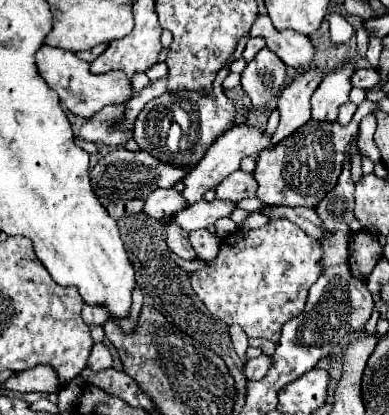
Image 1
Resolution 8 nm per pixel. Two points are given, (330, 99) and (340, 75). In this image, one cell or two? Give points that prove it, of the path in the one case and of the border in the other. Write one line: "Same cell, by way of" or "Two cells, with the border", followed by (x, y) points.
Same cell, by way of (337, 87)

